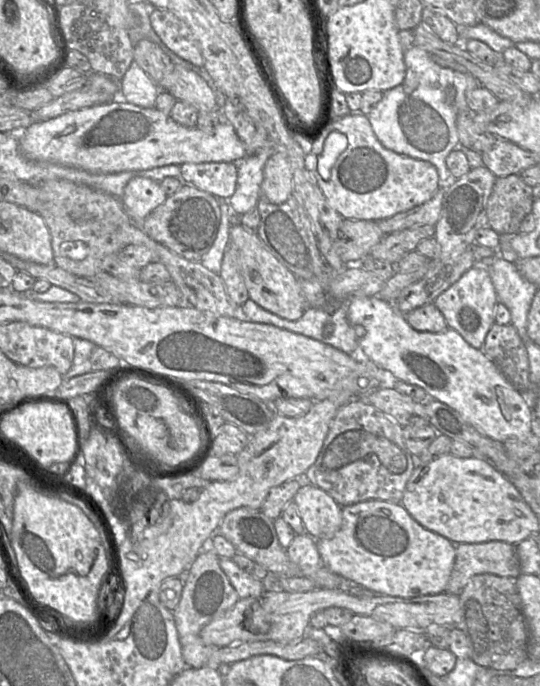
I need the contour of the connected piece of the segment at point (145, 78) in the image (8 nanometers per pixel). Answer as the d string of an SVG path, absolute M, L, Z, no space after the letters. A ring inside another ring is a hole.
M135 61L119 81L119 96L142 108L155 107L159 91L159 86Z

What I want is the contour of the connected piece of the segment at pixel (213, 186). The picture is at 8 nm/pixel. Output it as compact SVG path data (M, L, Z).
M234 162L184 163L179 166L183 183L217 198L230 198L236 189L238 166Z

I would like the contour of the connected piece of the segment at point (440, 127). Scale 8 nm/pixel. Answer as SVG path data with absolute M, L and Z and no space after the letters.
M416 45L405 50L404 62L404 81L383 92L381 101L367 117L385 148L432 163L437 168L442 186L456 180L447 168L446 157L459 144L457 115L460 111L468 111L466 93L481 85L469 73L439 66L427 51Z

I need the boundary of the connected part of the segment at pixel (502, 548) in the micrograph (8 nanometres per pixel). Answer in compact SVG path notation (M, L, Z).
M503 541L455 544L455 562L444 592L459 595L472 576L483 573L517 578L521 573L515 545Z

